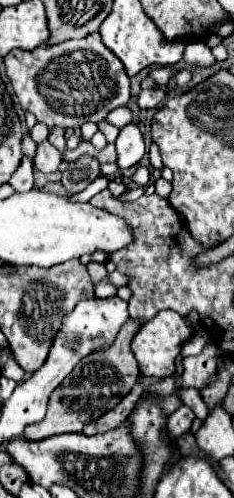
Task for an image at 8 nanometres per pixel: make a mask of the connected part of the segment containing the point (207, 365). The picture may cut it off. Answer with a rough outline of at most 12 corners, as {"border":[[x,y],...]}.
{"border":[[216,344],[182,358],[178,388],[208,384],[216,372]]}

